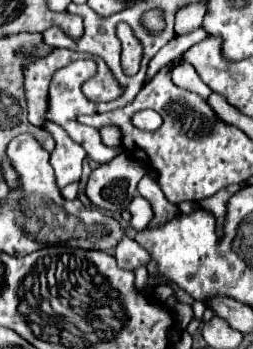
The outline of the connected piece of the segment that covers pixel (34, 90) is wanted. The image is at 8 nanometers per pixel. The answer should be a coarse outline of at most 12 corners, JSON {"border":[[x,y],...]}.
{"border":[[55,49],[23,67],[29,121],[43,125],[51,75],[81,59]]}

